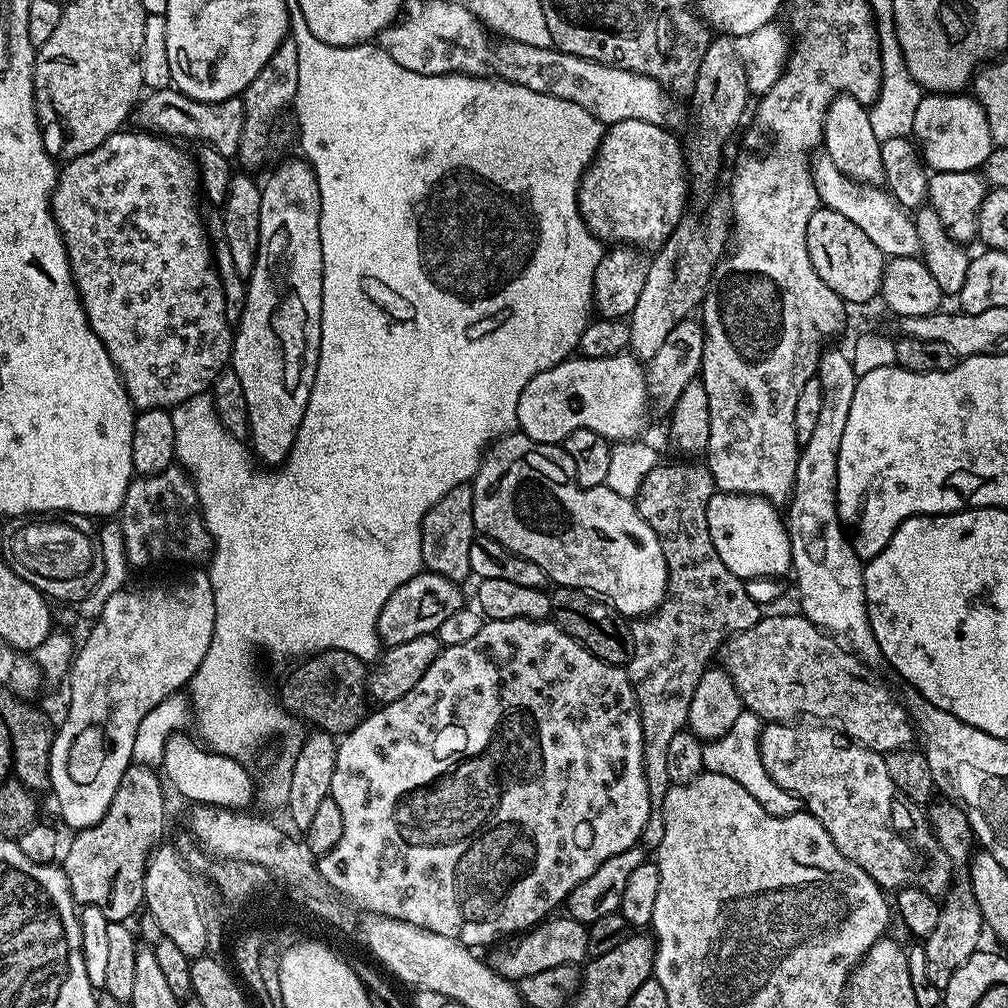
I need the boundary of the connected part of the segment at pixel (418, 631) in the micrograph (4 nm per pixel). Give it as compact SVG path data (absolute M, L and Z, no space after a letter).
M421 570L410 582L402 582L390 598L386 598L386 606L378 614L376 633L380 635L381 645L393 648L402 646L402 642L410 642L413 638L422 638L435 634L438 626L454 614L454 610L465 607L466 600L460 593L461 585L440 574Z

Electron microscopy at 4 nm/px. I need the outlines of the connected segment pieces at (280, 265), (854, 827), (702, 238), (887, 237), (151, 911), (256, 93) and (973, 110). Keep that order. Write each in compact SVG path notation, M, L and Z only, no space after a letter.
M297 158L280 164L268 181L263 181L262 214L258 254L252 273L246 278L244 309L234 324L230 370L242 382L242 398L246 398L248 435L255 459L264 466L284 463L294 446L302 414L310 402L316 367L320 357L322 334L322 242L320 241L320 196L316 176L307 160Z
M768 722L763 725L759 735L760 753L770 778L774 778L782 790L797 796L807 812L818 818L822 826L826 826L830 838L834 838L834 846L838 846L838 850L842 850L842 854L850 858L854 866L866 870L866 874L870 874L870 878L874 878L874 882L881 888L920 888L931 896L943 897L954 884L954 862L946 850L942 850L938 838L933 834L925 809L896 788L886 768L885 757L856 743L835 727L795 728L796 726L792 722Z
M727 203L712 204L704 217L685 215L678 227L666 238L666 242L648 262L646 286L638 294L632 315L627 317L630 326L628 348L631 355L647 362L658 354L662 342L666 342L670 330L678 322L689 319L692 312L704 303L704 295L716 272L716 265L724 259L730 248L730 208Z
M826 154L817 155L811 161L810 167L821 205L854 222L854 226L858 226L858 230L862 230L862 234L866 234L866 238L870 238L870 242L878 246L885 258L920 256L920 242L913 213L903 208L893 193L891 196L890 193L883 192L883 187L860 184L857 180L850 179L842 174L842 170L838 170L838 166L834 166L834 162L830 162Z
M168 842L161 843L148 856L148 865L144 871L143 907L146 909L147 915L152 916L154 922L158 922L158 926L162 926L164 939L174 942L174 946L178 946L178 950L182 950L182 954L186 954L189 958L195 958L205 955L209 951L206 922L203 921L202 910L199 908L198 898L195 894L192 871L186 863L185 857L180 857L179 850L171 848Z
M290 36L279 44L250 86L241 93L243 124L236 160L248 172L256 172L268 156L272 124L276 116L295 101L298 88L298 48Z
M964 94L929 95L927 98L921 99L920 109L914 114L912 136L918 141L922 159L932 172L949 172L950 170L974 172L977 171L978 166L983 165L984 158L992 153L994 147L992 135L990 134L990 126L984 122L982 106L975 98L965 96Z

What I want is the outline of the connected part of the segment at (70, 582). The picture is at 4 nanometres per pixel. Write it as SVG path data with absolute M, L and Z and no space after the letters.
M73 512L59 514L33 514L23 518L12 518L4 528L4 552L2 558L30 586L34 586L45 596L56 600L79 602L91 594L103 576L103 558L97 529L92 529L93 521L87 516L76 516Z

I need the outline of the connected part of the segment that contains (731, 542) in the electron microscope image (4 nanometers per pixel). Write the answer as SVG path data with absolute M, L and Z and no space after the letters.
M717 491L706 506L706 522L710 526L710 538L718 558L726 562L730 570L742 581L759 576L787 577L792 571L792 551L785 521L778 513L777 505L760 496L742 496Z

